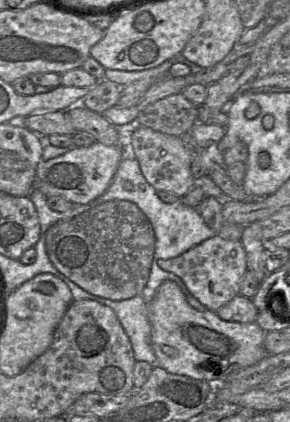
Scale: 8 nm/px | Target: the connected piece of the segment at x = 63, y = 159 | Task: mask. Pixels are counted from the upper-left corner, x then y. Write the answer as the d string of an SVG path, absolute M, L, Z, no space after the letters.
M100 142L89 147L72 147L67 153L40 163L34 188L47 197L60 196L73 204L88 204L107 190L124 156L123 147L106 146Z

